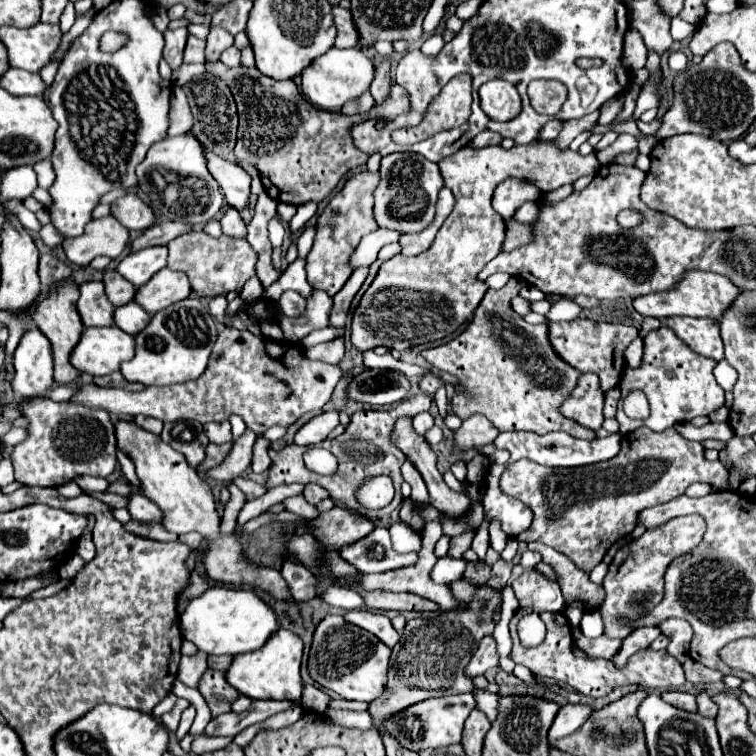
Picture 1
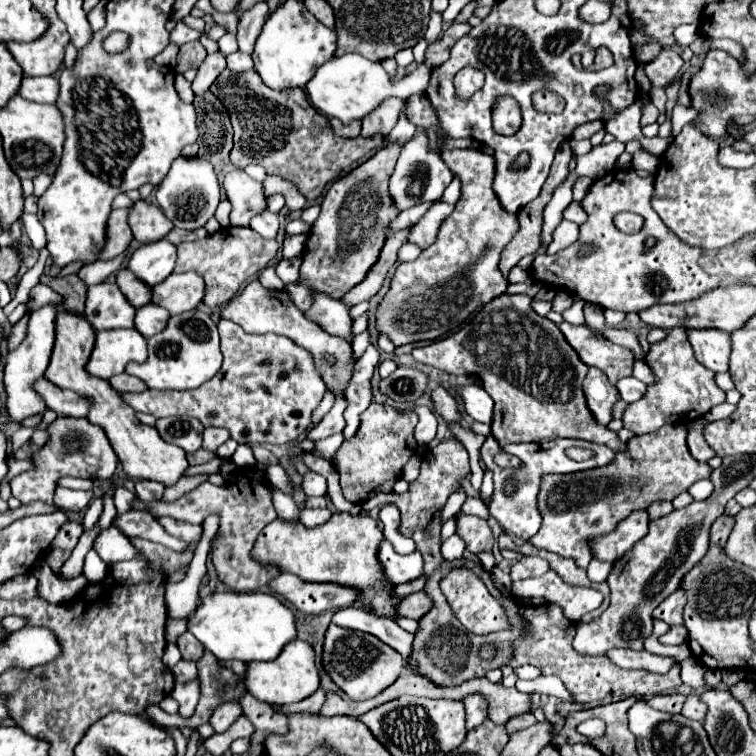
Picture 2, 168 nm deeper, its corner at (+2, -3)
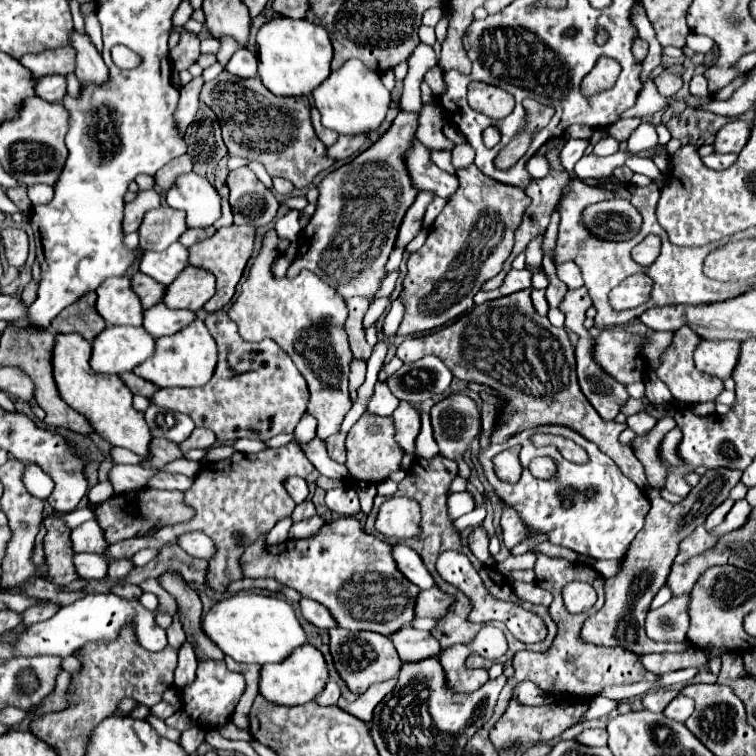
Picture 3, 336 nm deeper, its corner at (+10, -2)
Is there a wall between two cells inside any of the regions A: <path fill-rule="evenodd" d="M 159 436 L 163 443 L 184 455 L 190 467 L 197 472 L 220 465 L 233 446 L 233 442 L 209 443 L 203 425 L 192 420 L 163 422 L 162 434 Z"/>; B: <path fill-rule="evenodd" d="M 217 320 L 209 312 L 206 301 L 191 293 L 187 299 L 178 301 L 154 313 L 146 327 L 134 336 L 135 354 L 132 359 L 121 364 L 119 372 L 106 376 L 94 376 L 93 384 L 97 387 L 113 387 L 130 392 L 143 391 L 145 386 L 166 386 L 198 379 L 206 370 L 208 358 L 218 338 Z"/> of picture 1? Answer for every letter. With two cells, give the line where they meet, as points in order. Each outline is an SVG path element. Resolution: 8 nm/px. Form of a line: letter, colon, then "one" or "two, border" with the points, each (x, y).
A: two, border (209, 443), (205, 447), (205, 457), (197, 469)
B: two, border (119, 371), (130, 382), (140, 382), (144, 386)

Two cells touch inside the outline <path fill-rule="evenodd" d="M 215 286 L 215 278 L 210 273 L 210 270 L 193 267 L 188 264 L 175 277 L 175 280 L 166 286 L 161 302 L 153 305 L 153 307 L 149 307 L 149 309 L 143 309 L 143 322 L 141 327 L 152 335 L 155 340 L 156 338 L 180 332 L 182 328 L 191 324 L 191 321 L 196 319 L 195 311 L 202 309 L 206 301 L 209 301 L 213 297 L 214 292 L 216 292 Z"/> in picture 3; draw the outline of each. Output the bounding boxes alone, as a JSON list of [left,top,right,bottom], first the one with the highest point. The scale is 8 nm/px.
[[161,264,216,311],[141,302,196,339]]

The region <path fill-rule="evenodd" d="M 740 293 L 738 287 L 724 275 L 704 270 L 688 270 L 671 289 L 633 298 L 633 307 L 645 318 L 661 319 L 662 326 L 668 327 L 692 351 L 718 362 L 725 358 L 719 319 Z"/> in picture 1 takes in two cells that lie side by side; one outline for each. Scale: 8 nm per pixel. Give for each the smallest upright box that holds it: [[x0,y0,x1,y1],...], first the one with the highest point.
[[633,270,740,320],[661,316,725,361]]

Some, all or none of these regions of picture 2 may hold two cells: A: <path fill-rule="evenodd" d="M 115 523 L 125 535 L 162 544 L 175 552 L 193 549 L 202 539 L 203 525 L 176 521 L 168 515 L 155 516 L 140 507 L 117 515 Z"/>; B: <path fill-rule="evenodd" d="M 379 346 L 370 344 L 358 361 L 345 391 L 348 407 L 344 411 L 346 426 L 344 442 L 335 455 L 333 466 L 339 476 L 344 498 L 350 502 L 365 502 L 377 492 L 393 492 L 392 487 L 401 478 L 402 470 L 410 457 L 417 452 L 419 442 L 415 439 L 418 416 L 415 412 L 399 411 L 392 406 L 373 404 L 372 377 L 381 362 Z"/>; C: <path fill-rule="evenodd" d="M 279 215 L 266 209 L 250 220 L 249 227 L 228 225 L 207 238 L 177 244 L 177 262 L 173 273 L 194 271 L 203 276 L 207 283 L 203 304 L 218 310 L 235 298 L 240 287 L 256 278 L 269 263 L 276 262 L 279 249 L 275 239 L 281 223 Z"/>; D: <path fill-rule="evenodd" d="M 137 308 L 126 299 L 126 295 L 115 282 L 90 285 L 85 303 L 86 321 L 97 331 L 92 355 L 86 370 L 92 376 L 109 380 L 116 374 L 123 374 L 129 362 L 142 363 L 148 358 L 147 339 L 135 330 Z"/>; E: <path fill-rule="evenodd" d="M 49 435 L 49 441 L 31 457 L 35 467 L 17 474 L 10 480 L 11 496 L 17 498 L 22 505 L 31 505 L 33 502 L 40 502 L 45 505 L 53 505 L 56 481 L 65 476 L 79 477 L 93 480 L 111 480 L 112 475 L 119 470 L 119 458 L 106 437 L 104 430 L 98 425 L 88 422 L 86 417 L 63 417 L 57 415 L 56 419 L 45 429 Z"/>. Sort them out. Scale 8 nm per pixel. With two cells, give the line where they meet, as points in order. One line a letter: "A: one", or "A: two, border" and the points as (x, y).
A: two, border (158, 516), (159, 524), (170, 535), (193, 546)
B: two, border (373, 404), (359, 416), (360, 422), (355, 433), (345, 441)
C: two, border (249, 227), (267, 239), (274, 239)
D: two, border (134, 328), (113, 328), (97, 331)
E: one

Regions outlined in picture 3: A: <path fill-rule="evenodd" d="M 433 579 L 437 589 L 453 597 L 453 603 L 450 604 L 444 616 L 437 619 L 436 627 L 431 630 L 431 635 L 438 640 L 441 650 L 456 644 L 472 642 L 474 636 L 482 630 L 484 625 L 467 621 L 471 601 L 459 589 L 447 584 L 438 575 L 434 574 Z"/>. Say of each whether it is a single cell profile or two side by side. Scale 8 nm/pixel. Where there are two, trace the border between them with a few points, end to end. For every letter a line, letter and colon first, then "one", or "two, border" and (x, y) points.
A: one

